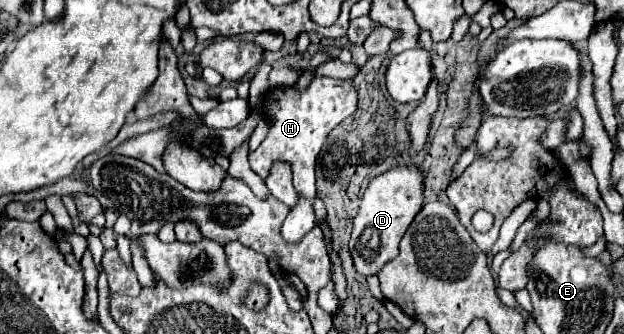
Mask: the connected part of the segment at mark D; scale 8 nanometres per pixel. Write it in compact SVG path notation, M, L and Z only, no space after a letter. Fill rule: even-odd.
M416 164L394 166L384 174L376 176L368 184L362 196L358 216L354 218L352 238L348 242L354 266L360 274L364 276L378 274L384 262L398 254L398 242L404 236L410 222L414 220L414 216L420 212L422 204L424 204L424 174L422 168Z

